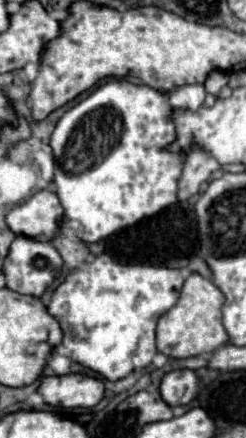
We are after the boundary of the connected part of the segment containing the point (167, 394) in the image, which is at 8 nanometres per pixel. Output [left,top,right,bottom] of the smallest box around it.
[160,369,198,405]

